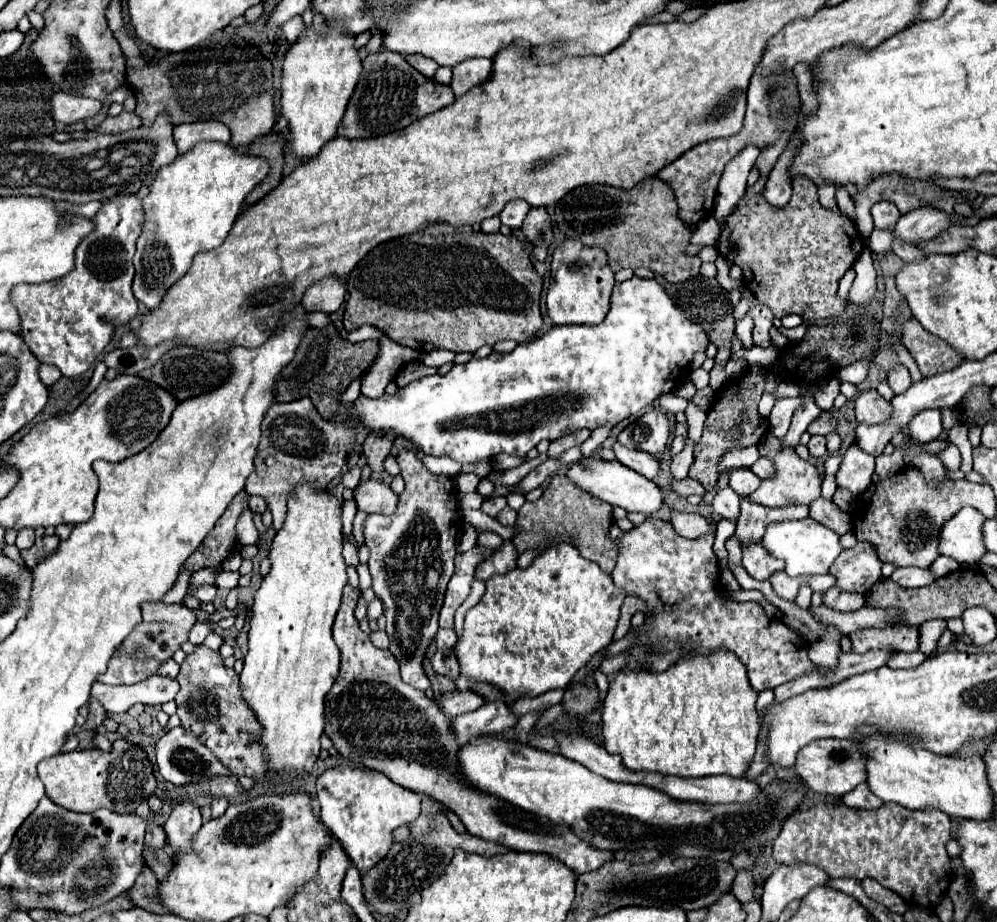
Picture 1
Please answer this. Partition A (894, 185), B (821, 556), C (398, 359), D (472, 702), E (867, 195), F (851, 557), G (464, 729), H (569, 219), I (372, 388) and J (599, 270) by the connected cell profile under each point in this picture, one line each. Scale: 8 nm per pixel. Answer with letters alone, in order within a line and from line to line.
A E
B
C I
D
F
G
H
J

